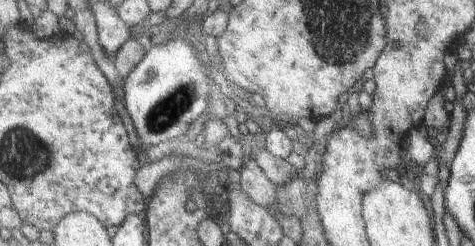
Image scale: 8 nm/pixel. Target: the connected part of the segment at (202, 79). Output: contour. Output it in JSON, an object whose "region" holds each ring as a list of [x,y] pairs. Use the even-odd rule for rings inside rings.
{"region":[[[167,41],[165,45],[152,47],[133,73],[124,79],[125,109],[142,146],[166,145],[171,139],[186,135],[190,125],[206,113],[212,103],[212,83],[204,61],[206,56],[186,41]]]}

